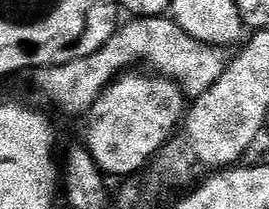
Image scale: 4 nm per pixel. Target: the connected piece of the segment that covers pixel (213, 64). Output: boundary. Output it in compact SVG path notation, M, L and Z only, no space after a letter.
M169 16L156 18L134 17L133 22L118 25L111 40L103 44L99 52L71 60L62 66L47 66L36 71L37 86L45 93L45 98L53 106L58 106L65 114L88 115L89 109L99 100L101 93L109 87L119 75L132 71L142 62L142 67L163 78L170 78L181 88L186 99L203 96L223 76L227 65L227 54L220 46L208 46L195 40L179 28L179 24Z

